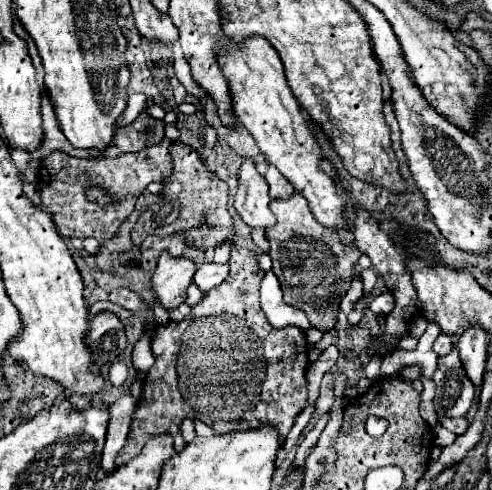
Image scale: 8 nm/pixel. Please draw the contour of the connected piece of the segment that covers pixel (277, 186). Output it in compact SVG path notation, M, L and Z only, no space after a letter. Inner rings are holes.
M270 166L266 172L266 182L270 186L270 196L272 198L290 198L294 188L290 186L290 182L276 170L276 166Z

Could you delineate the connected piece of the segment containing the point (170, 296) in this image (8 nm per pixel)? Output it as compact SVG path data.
M162 252L156 260L156 272L152 274L154 300L166 310L178 308L186 300L186 288L192 284L196 264L188 258L172 258Z

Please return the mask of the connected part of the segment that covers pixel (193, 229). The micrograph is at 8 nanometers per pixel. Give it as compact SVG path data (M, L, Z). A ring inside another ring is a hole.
M174 142L170 146L170 156L174 160L174 172L168 180L164 180L166 184L166 190L162 192L166 198L170 198L176 208L180 210L176 222L172 224L154 224L152 222L152 212L144 212L140 216L140 220L136 222L134 230L132 230L132 240L134 242L142 242L142 234L158 234L158 236L166 236L166 234L184 234L184 240L188 246L194 246L194 248L200 248L200 250L208 250L208 248L216 248L224 242L232 242L234 238L234 222L232 222L232 216L228 211L228 184L222 182L216 174L212 174L204 162L200 160L198 152L186 144L180 144L180 142ZM194 210L202 210L202 212L194 212ZM158 228L158 230L156 230Z

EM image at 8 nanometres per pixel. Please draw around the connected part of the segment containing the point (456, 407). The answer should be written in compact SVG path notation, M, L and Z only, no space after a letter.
M456 348L448 356L438 360L434 382L436 382L434 408L436 408L438 418L440 416L448 416L448 418L464 416L474 400L476 388L464 374Z

